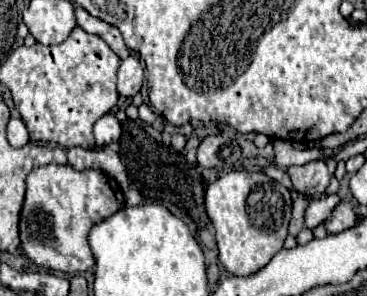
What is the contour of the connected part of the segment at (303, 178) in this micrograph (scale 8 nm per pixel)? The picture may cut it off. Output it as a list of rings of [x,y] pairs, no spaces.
[[[314,160],[304,166],[290,166],[288,176],[298,192],[306,192],[312,196],[320,196],[330,184],[330,174],[324,160]]]

